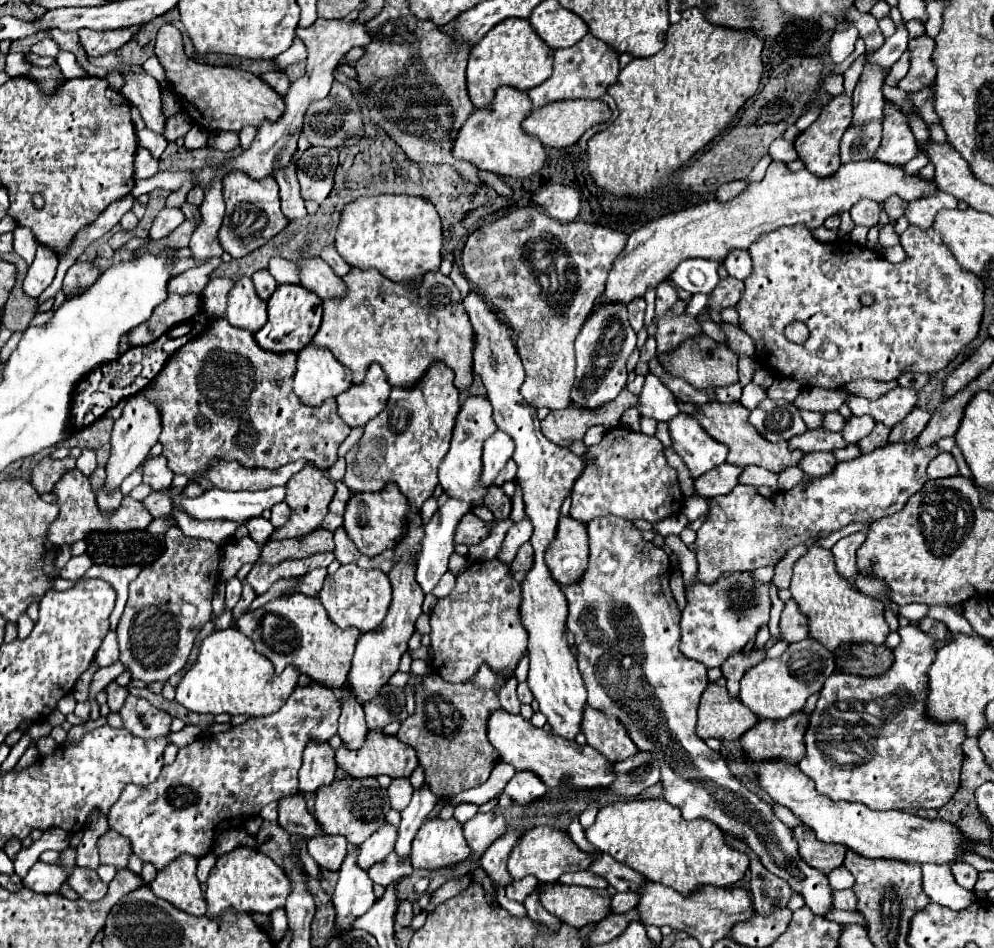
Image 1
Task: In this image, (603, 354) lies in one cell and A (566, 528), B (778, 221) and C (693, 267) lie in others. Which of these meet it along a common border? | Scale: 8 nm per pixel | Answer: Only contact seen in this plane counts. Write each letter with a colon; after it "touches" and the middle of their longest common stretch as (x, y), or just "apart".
A: apart
B: touches (612, 301)
C: apart

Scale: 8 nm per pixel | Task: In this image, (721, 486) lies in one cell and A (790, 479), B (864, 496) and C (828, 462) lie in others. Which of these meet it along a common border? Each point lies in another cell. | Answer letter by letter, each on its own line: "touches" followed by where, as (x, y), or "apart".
A: apart
B: touches (724, 494)
C: apart

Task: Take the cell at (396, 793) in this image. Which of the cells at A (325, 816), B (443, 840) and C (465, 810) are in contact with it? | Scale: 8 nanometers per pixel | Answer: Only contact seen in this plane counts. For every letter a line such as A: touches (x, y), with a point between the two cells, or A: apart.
A: touches (389, 797)
B: apart
C: apart

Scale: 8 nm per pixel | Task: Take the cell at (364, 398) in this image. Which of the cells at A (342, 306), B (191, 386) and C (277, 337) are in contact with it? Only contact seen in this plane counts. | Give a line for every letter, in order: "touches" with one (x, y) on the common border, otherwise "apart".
A: touches (381, 368)
B: touches (339, 414)
C: apart

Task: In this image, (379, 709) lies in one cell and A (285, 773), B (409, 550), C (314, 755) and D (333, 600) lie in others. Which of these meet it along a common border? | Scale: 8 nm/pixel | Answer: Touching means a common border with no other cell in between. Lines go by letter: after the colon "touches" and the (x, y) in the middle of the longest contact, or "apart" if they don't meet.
A: apart
B: touches (376, 694)
C: apart
D: apart

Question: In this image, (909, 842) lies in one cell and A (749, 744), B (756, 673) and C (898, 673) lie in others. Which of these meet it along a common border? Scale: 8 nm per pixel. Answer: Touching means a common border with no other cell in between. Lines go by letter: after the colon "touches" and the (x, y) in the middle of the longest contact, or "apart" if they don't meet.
A: touches (777, 758)
B: apart
C: touches (845, 800)

